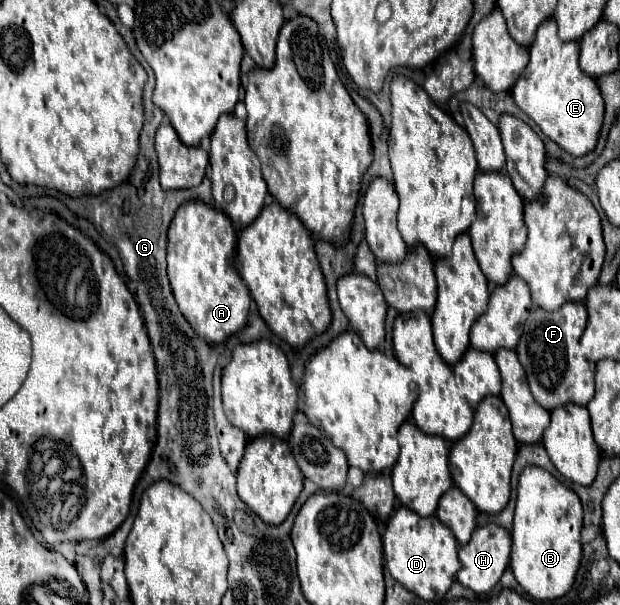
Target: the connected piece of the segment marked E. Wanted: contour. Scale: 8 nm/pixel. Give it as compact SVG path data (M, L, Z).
M546 19L530 45L530 63L512 87L518 107L570 155L586 155L594 149L602 127L602 97L598 97L596 79L578 67L578 43L558 37L556 21Z

